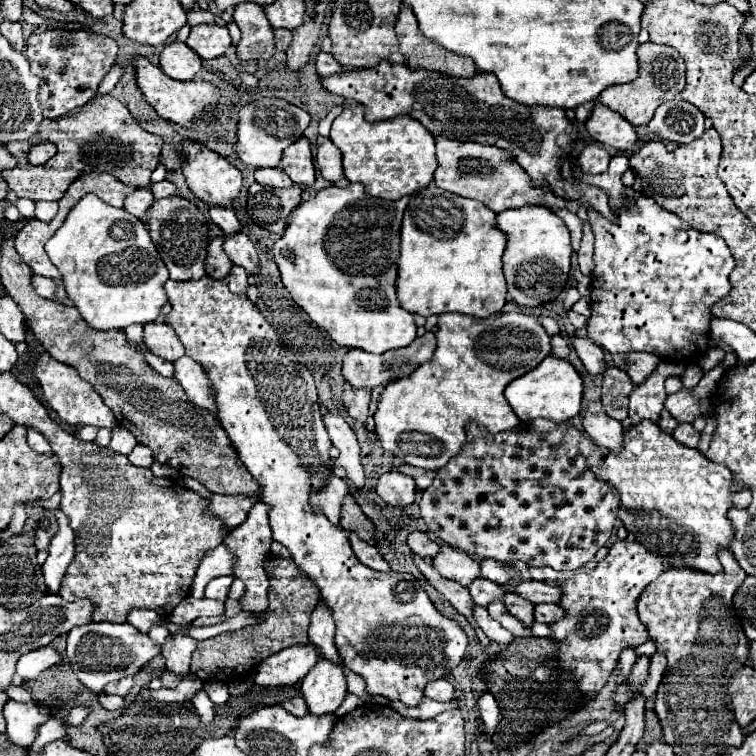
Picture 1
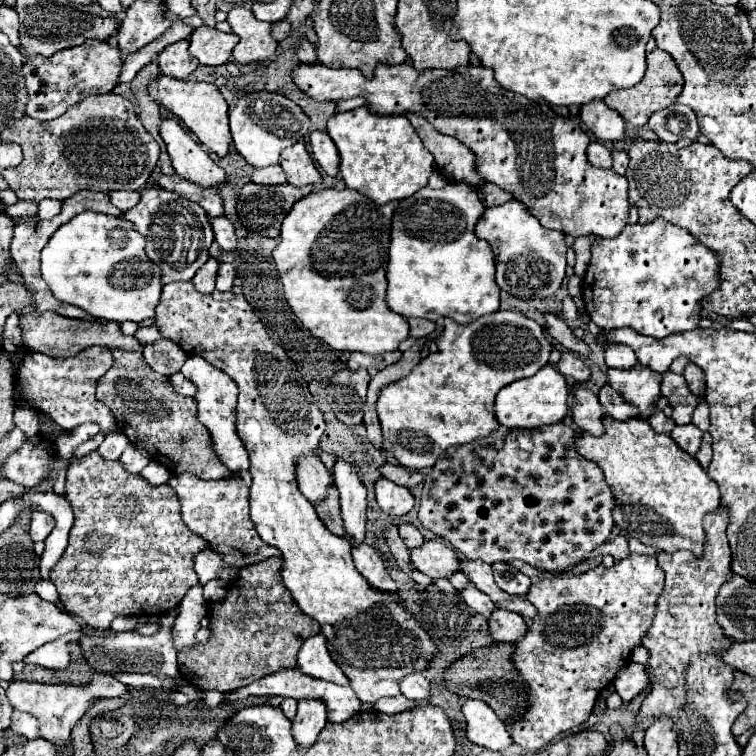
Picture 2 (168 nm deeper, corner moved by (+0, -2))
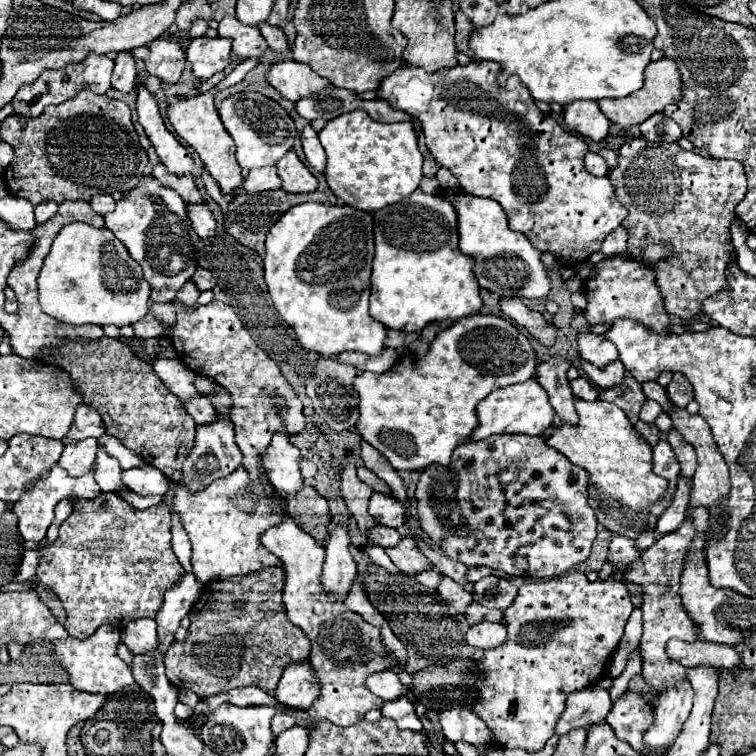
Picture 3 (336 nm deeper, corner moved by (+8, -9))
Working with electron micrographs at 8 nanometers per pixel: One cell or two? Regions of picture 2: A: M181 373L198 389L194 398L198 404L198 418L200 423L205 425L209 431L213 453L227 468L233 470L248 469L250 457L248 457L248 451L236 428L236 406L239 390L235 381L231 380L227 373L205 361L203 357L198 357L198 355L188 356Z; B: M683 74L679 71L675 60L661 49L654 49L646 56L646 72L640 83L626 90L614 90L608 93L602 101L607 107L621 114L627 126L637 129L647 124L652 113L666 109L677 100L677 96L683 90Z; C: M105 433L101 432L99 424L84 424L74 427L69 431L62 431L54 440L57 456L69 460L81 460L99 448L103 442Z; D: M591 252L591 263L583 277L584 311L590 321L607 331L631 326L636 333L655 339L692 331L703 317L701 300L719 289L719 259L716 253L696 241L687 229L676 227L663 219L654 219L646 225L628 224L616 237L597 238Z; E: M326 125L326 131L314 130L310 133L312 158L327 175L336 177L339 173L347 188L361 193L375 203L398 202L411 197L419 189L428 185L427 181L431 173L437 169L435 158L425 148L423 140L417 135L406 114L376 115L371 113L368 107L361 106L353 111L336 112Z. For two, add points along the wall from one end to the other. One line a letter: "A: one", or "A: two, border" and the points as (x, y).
A: one
B: one
C: two, border (100, 432), (81, 442), (71, 452), (70, 459)
D: one
E: two, border (326, 131), (338, 153), (338, 172)

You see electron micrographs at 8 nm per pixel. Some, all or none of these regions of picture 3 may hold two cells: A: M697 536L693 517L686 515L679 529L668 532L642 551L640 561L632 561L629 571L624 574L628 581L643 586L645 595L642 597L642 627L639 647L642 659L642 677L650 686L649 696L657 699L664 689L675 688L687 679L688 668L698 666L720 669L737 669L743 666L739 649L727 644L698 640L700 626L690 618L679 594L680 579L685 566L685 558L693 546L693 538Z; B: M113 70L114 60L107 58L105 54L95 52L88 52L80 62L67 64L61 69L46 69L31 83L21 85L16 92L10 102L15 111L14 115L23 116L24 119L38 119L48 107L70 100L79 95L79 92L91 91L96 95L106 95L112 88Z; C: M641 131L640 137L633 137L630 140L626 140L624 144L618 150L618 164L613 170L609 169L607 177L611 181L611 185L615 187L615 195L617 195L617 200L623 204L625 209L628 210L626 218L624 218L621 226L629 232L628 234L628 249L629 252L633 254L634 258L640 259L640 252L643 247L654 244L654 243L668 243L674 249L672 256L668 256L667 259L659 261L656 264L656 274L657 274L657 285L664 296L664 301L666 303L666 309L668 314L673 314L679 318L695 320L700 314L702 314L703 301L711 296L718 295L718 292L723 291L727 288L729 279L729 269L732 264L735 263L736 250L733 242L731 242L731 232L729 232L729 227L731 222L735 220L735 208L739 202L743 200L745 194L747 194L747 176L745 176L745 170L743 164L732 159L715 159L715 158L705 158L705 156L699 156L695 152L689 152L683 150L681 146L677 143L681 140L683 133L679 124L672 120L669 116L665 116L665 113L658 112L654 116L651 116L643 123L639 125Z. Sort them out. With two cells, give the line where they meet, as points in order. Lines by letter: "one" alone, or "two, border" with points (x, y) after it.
A: two, border (697, 640), (671, 637), (666, 642), (666, 653), (687, 668)
B: one
C: two, border (640, 137), (651, 142), (676, 143)

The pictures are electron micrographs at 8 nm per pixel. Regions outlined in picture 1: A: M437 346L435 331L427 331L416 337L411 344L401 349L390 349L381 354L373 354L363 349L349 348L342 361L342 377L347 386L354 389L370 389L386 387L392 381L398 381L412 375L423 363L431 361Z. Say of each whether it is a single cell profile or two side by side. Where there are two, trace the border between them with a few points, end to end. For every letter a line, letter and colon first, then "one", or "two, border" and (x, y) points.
A: one

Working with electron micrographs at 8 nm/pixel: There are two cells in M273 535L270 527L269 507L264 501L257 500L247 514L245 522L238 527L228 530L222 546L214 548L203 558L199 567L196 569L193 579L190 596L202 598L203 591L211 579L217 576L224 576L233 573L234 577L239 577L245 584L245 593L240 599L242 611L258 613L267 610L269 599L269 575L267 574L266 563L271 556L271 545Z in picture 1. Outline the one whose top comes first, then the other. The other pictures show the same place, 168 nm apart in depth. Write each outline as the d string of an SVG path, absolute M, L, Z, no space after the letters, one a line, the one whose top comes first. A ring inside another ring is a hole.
M257 500L247 514L245 522L238 527L228 530L222 546L231 554L231 571L234 577L239 577L245 584L245 593L240 599L242 611L258 613L267 610L269 599L269 575L266 563L271 556L273 535L270 527L269 507L264 501Z
M218 546L203 558L199 567L196 569L195 577L193 579L190 596L193 598L202 598L203 591L211 579L217 576L224 576L232 573L231 571L232 559L231 554L224 548Z

